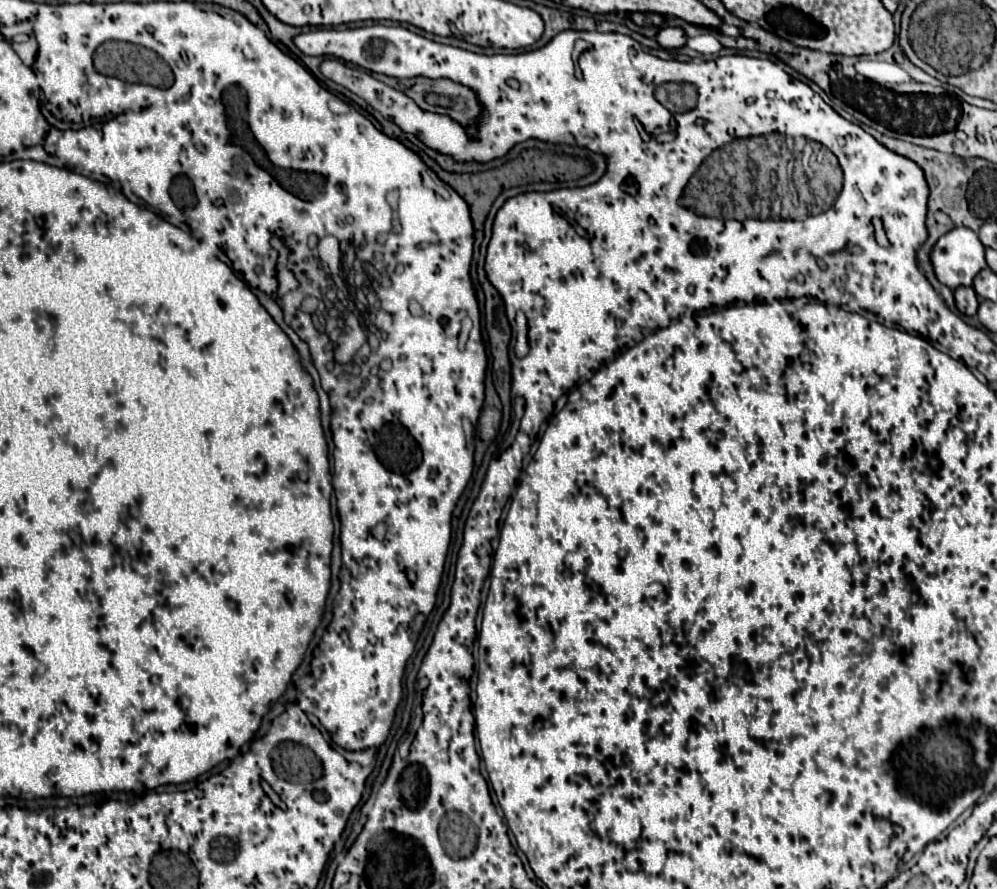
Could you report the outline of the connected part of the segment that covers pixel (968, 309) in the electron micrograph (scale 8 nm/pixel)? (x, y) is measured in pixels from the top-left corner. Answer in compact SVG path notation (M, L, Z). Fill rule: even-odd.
M958 286L954 290L954 298L956 298L956 306L962 314L966 316L974 316L978 310L978 296L974 292L974 288L968 286Z

